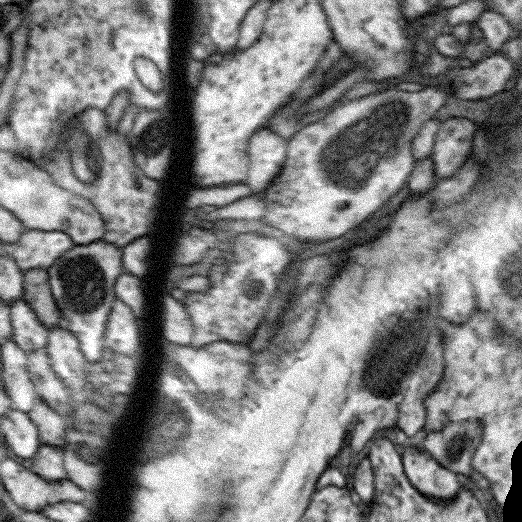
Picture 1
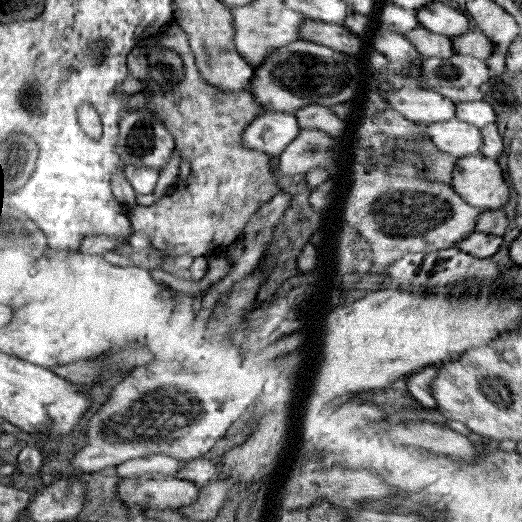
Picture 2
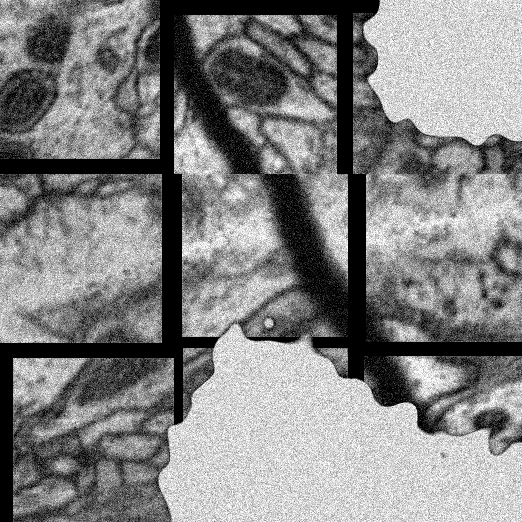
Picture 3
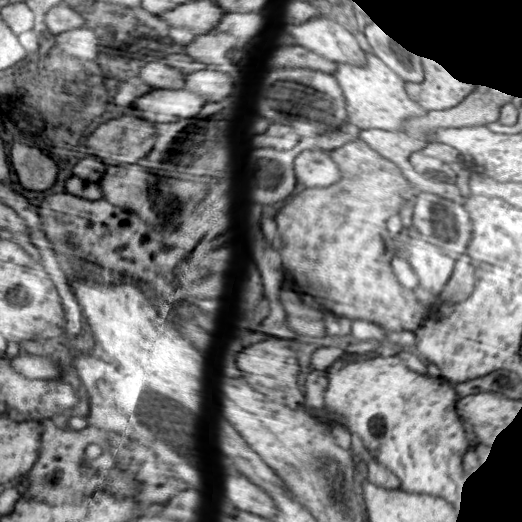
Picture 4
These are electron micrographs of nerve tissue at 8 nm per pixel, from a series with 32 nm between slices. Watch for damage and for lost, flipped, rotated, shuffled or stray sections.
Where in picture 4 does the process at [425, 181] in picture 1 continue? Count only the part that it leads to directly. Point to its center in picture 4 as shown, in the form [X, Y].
[246, 495]

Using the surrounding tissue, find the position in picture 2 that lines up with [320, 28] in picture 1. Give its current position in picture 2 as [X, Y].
[35, 355]

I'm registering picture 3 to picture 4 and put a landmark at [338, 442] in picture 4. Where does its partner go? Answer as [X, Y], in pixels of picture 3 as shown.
[124, 313]

